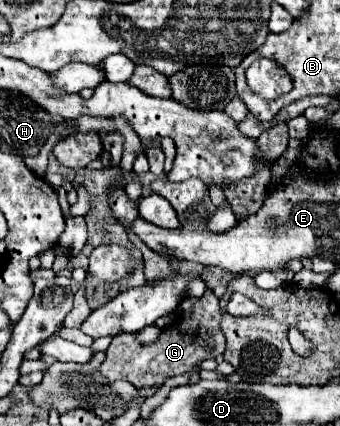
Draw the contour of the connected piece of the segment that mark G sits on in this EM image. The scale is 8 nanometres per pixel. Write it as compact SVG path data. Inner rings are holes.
M206 287L206 293L196 301L192 311L188 315L182 315L170 327L162 329L160 337L154 343L142 345L140 341L136 341L134 333L116 335L106 351L106 359L100 367L100 371L102 371L102 375L106 375L112 381L122 377L138 389L162 385L168 377L176 377L176 375L184 375L184 373L192 373L190 383L194 383L200 379L200 363L204 359L216 359L218 355L224 353L226 341L220 331L222 313L224 311L218 305L218 297L212 293L210 287ZM208 335L212 335L212 343L214 343L212 349L206 347Z

